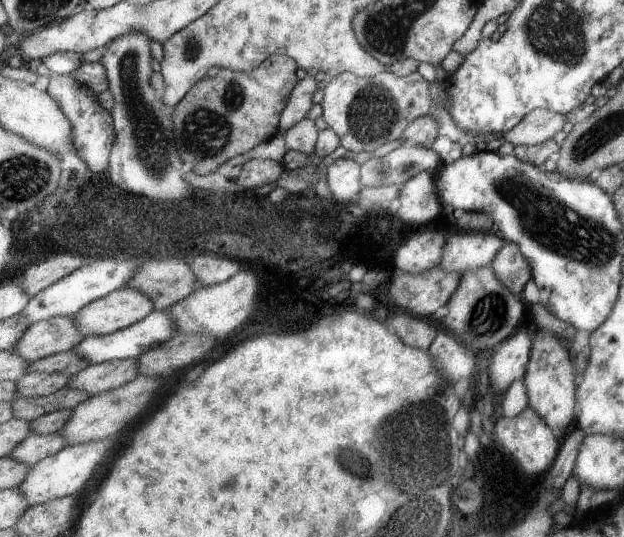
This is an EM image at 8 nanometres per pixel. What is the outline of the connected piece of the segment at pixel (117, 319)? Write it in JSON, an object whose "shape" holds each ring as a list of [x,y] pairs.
{"shape":[[[122,286],[85,305],[74,315],[73,322],[84,338],[105,336],[136,324],[153,310],[153,303],[146,294]]]}

